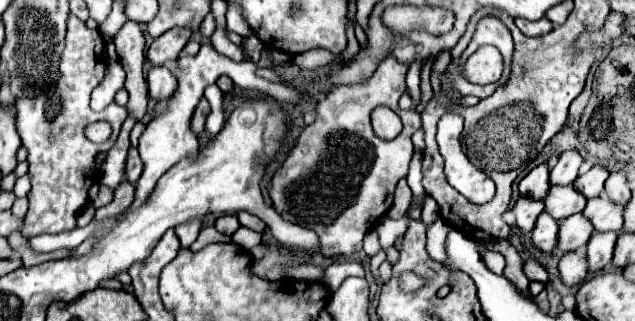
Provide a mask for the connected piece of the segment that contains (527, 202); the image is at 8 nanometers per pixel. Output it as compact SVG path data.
M519 197L519 201L513 207L513 213L517 217L517 227L521 229L521 233L529 233L535 227L535 219L543 209L545 209L543 201Z

